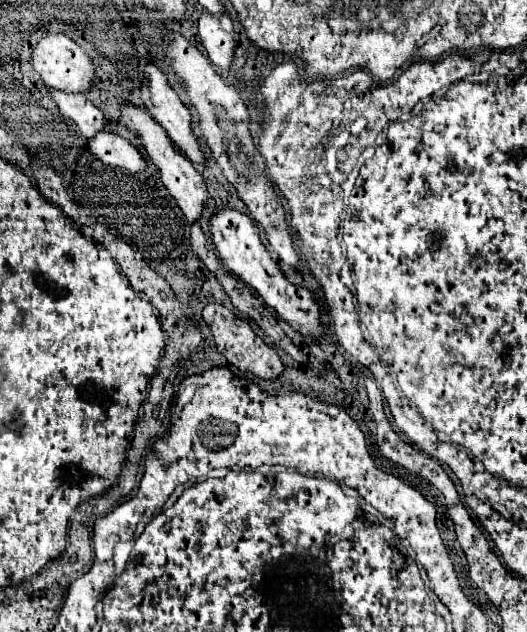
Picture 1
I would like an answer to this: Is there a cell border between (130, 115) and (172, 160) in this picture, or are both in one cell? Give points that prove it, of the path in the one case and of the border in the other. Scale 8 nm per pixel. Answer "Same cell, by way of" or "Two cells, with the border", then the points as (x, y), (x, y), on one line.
Same cell, by way of (153, 137), (163, 161)

